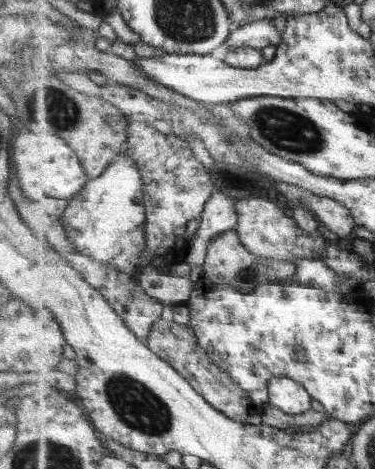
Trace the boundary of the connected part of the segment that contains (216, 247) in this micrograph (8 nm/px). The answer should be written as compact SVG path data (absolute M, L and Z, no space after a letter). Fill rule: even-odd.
M237 231L224 232L208 243L207 256L203 265L204 279L216 285L234 285L242 293L252 293L258 286L280 282L280 279L289 280L295 273L296 265L293 261L254 255L246 249Z

